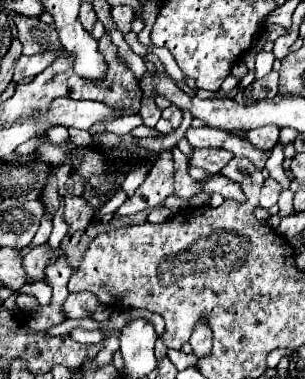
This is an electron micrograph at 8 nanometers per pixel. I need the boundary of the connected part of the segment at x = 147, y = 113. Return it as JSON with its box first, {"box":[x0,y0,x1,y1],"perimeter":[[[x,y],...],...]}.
{"box":[139,97,161,127],"perimeter":[[[143,97],[141,103],[145,103],[143,109],[139,111],[139,115],[143,117],[143,125],[147,125],[147,127],[155,127],[155,123],[161,119],[161,111],[157,109],[157,105],[155,105],[153,99],[145,99],[145,97]]]}

